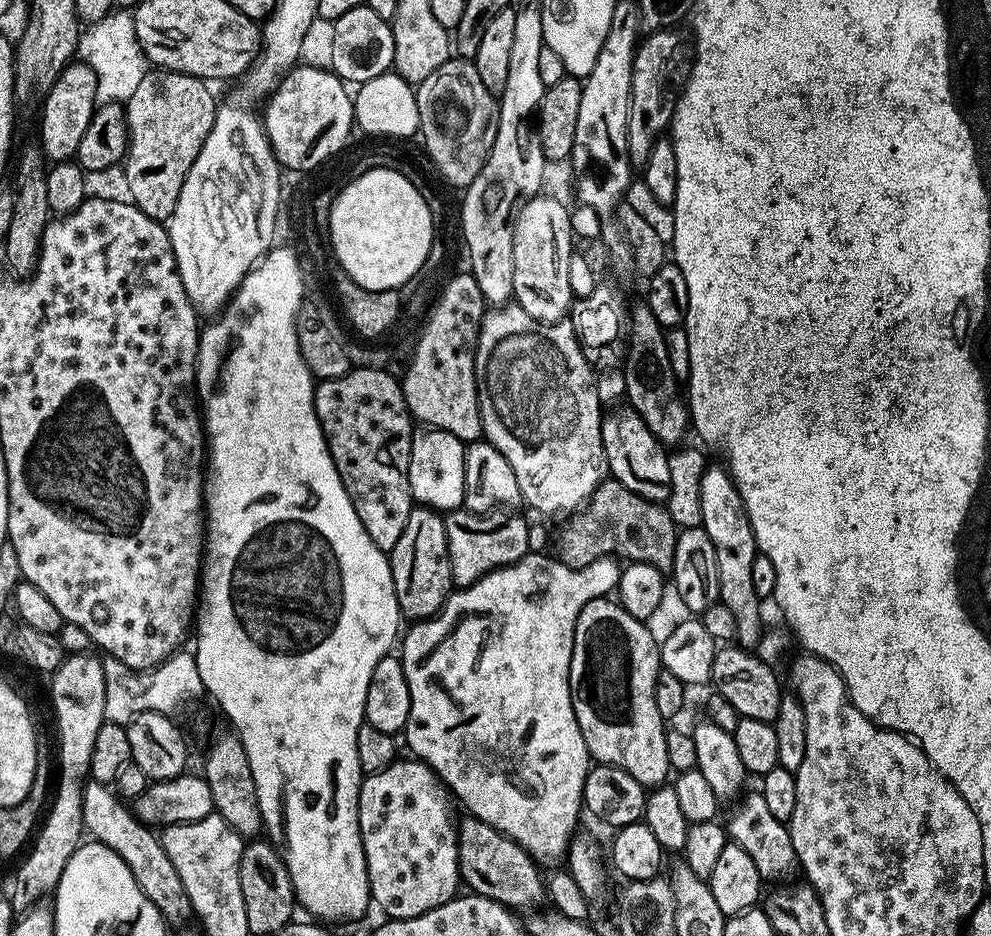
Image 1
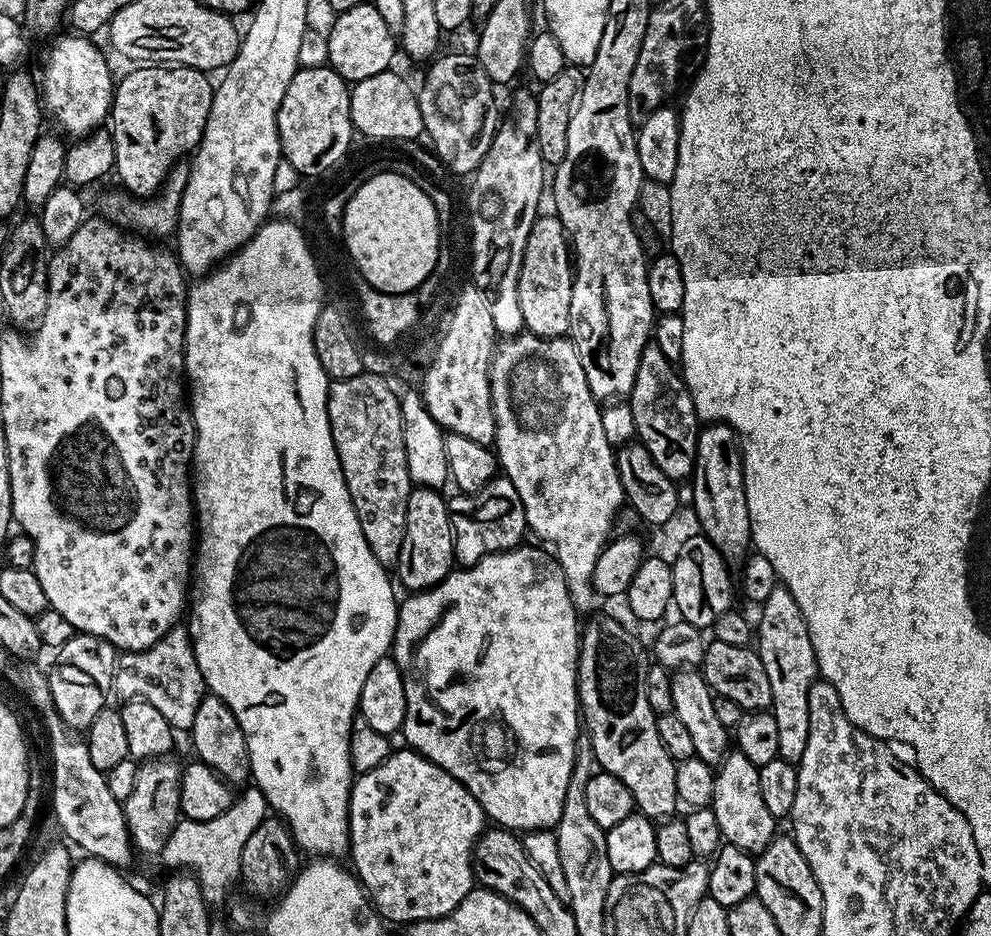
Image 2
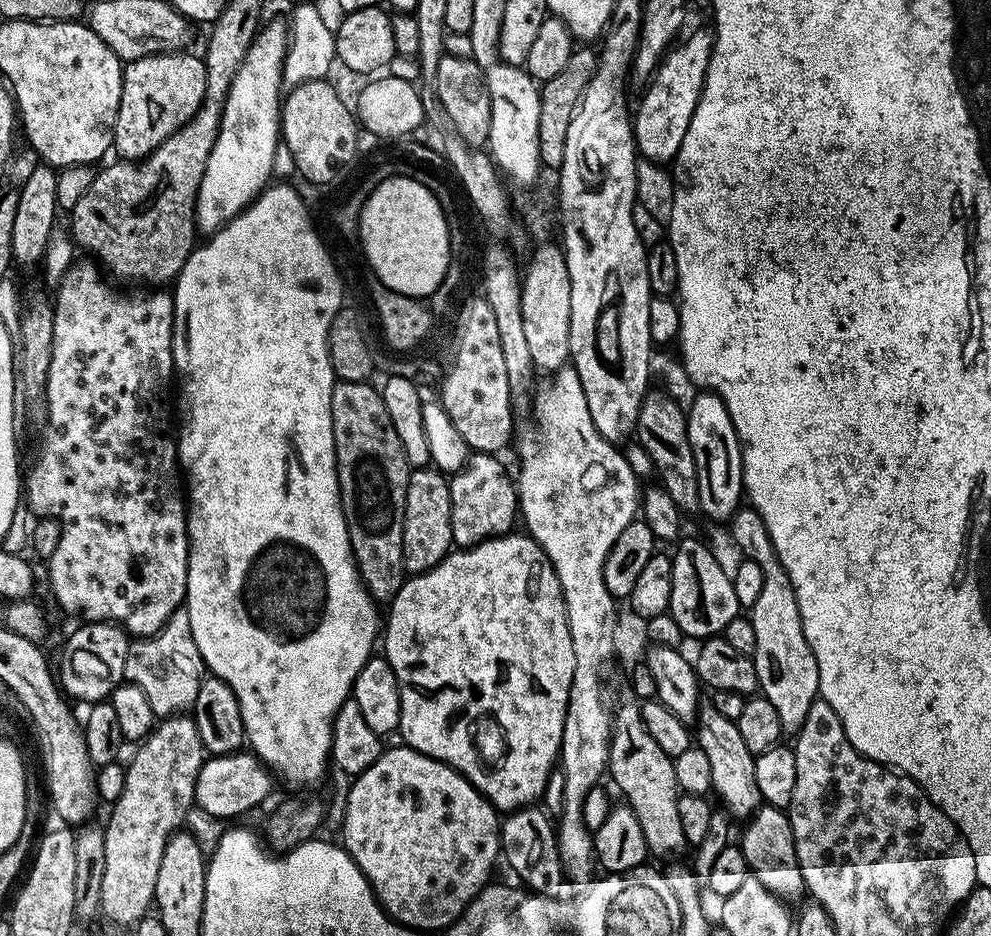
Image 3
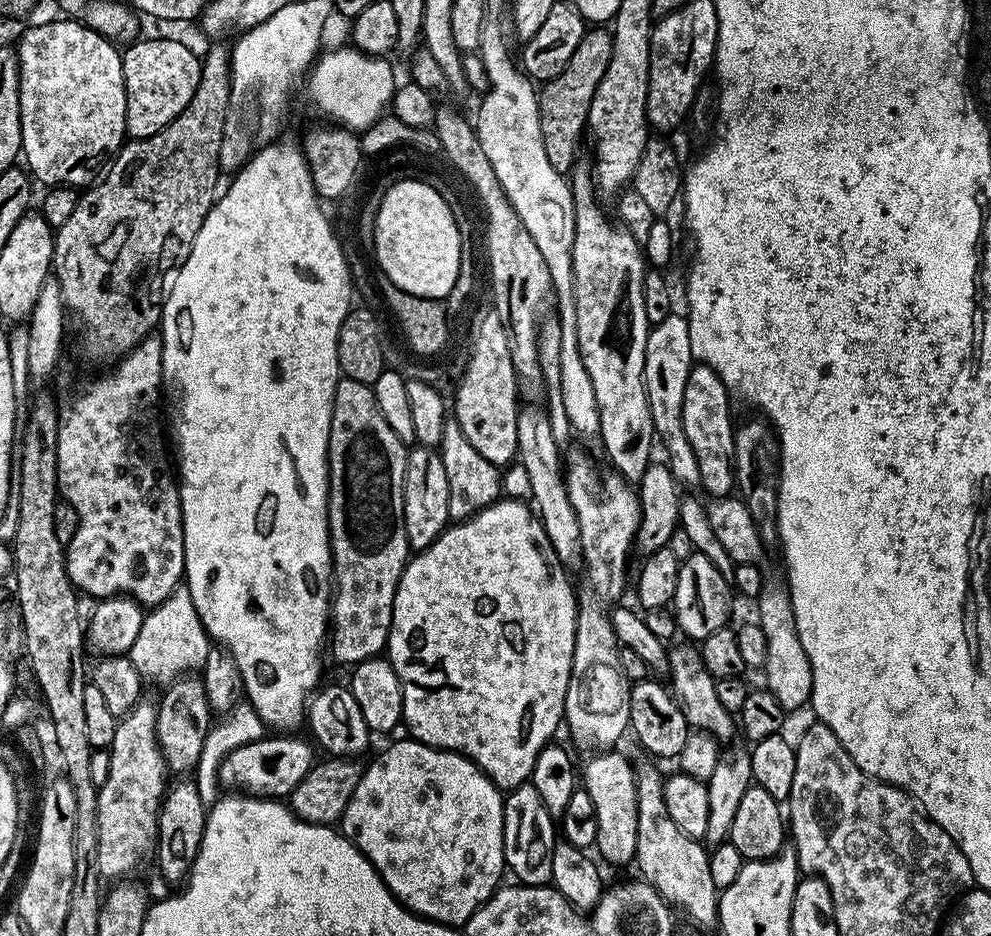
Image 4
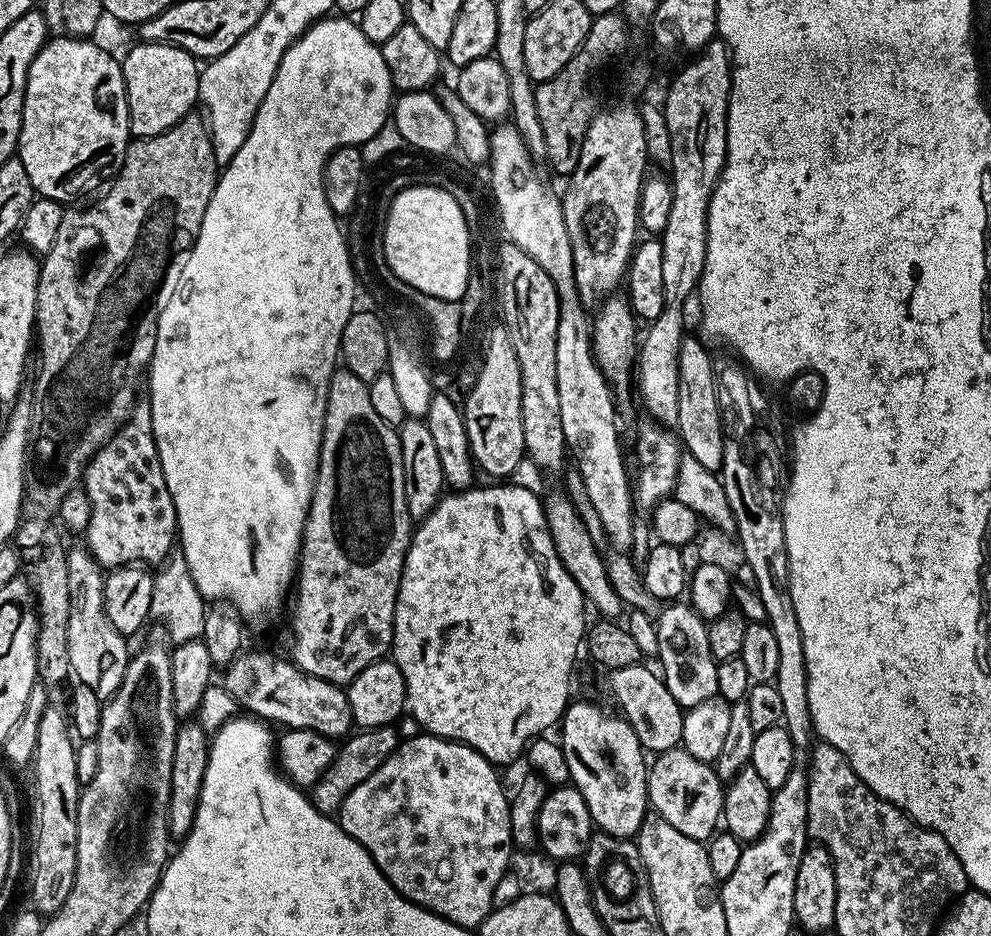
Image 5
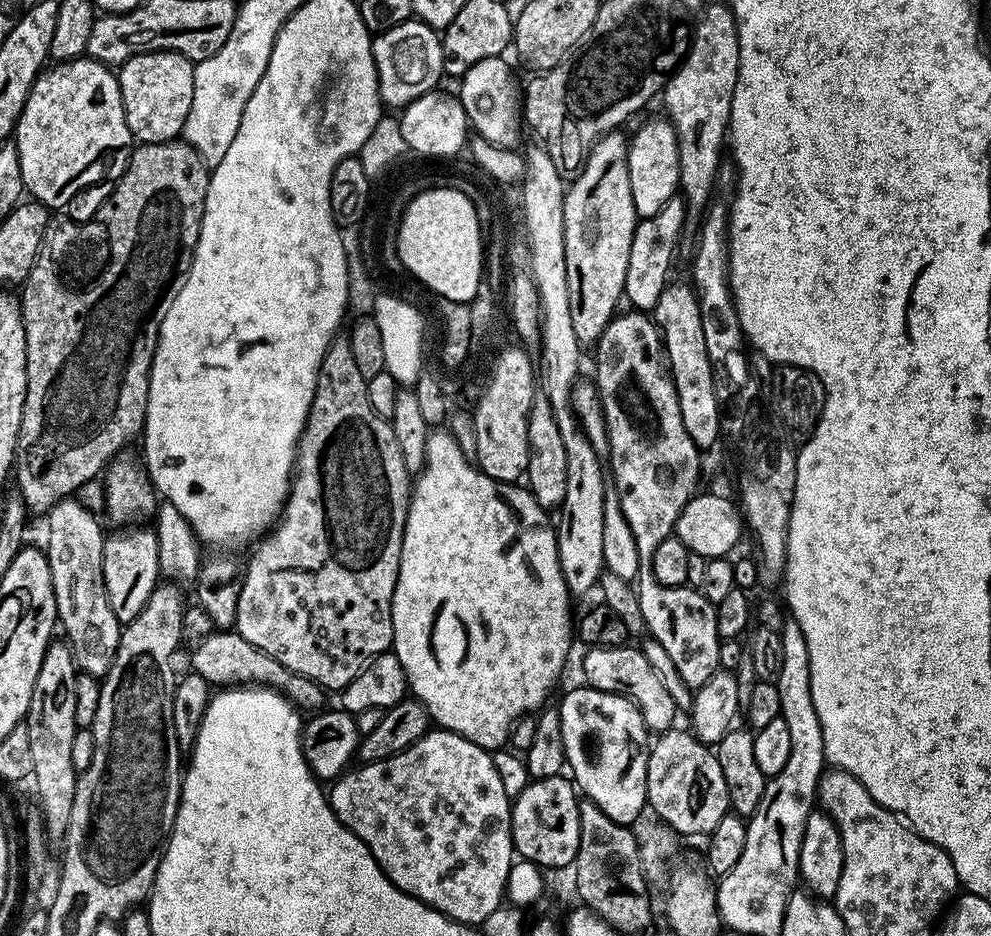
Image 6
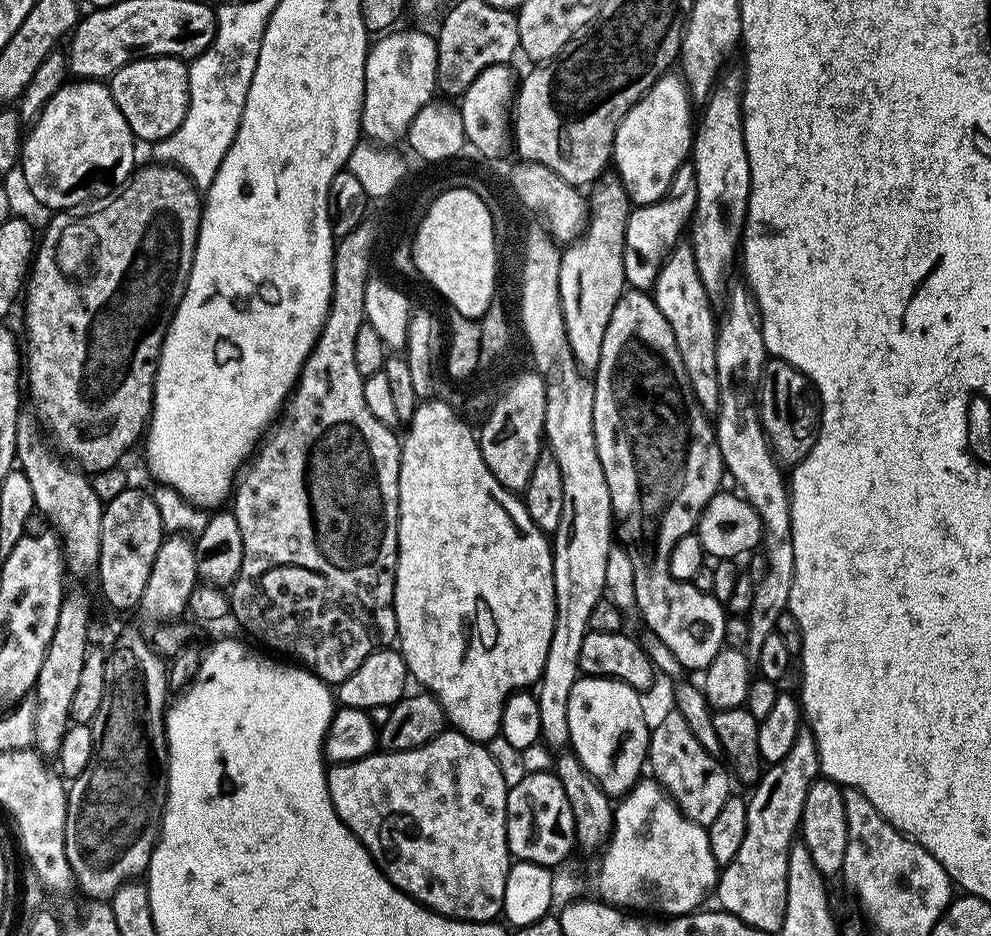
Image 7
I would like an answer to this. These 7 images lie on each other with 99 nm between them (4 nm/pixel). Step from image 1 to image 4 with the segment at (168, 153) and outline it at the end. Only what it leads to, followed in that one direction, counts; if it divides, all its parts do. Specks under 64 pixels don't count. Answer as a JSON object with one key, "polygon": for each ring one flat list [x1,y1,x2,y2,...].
{"polygon":[[139,40,129,43,122,52,126,90,124,130,137,140,158,134,158,130,186,110,198,90,202,63,201,57,195,56,180,40]]}

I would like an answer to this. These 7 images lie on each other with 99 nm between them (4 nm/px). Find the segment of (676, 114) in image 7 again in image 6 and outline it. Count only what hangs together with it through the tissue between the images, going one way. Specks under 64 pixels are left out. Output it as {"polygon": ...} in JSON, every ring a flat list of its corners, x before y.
{"polygon":[[667,119,652,120,644,124,636,133,631,133,628,141,628,174,630,176,630,198,634,198,637,217,658,214,662,206,680,187,680,167,678,166,678,142,676,131]]}

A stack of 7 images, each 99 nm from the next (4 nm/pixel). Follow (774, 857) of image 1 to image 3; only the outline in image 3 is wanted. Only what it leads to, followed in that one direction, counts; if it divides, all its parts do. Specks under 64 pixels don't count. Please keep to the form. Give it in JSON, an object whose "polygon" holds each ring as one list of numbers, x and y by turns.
{"polygon":[[701,703,694,721,694,740,710,762,712,792,720,795,724,812,729,817,740,819,740,822,747,821,762,801,758,782,754,779,756,757,746,747,746,741,742,739,742,733,738,730,735,720,725,718,712,703]]}

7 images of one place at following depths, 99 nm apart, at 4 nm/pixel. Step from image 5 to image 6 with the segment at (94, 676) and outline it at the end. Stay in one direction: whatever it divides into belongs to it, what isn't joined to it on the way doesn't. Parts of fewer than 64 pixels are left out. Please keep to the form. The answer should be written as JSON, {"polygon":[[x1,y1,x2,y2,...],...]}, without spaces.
{"polygon":[[75,498,59,500,46,513,48,520,48,548,46,555,50,566,50,578,54,586,54,602,59,627,64,627,63,639,72,649,72,657,76,659,76,667,85,676,103,678,114,662,114,654,118,650,118,642,122,631,121,622,115,617,107,597,103,582,103,544,106,532,100,529,97,513,86,510]]}

